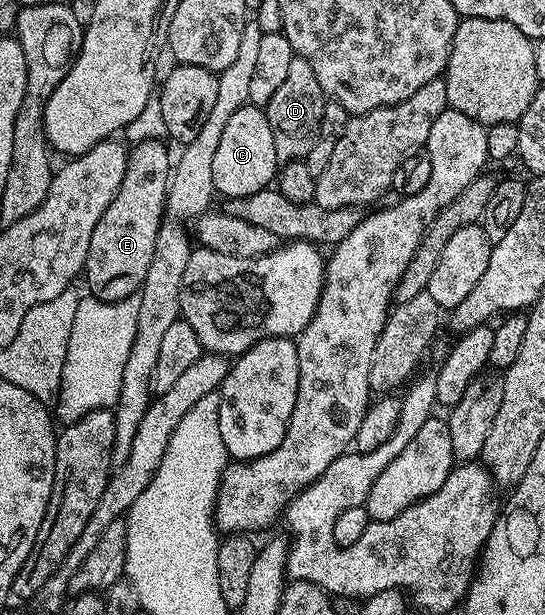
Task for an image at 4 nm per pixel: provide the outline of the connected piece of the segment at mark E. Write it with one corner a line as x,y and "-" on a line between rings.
165,141
139,142
129,151
127,174
119,191
103,216
96,223
89,241
88,256
84,271
84,279
90,285
89,293
100,301
124,301
137,295
144,284
144,276
148,276
148,264
152,264
152,252
156,252
156,236
160,232
166,213
166,197
170,191
170,175
172,173
172,154
166,151

